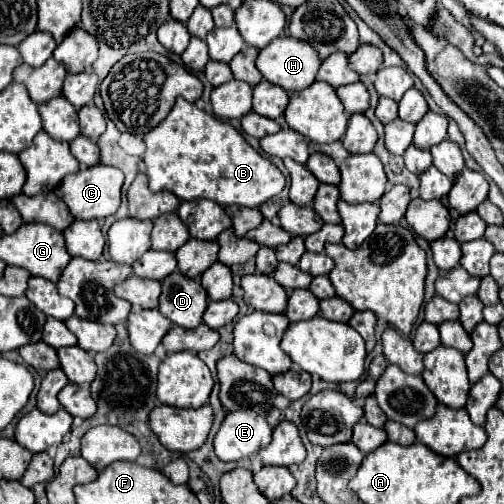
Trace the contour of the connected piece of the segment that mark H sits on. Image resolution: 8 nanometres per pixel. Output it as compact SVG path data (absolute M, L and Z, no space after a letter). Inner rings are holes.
M279 36L257 56L257 68L263 78L287 92L303 90L313 84L319 64L317 52L291 36Z

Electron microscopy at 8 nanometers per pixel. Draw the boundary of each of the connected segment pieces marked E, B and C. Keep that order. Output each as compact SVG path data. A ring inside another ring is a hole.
M229 412L215 434L215 454L223 462L253 456L271 442L273 428L257 412Z
M183 98L175 102L169 116L159 126L155 126L143 136L143 142L147 146L143 162L145 162L145 174L149 178L151 192L169 190L177 194L179 200L209 198L221 206L237 204L237 206L257 208L269 198L277 196L285 186L285 176L281 174L281 170L275 164L271 164L267 158L263 158L259 152L255 152L231 124L199 110L195 104Z
M97 164L97 166L81 168L79 172L65 176L65 180L57 188L57 194L65 200L69 212L73 212L75 218L99 220L99 218L107 218L117 212L117 208L121 204L121 186L123 186L123 172L121 170L117 170L113 166Z

